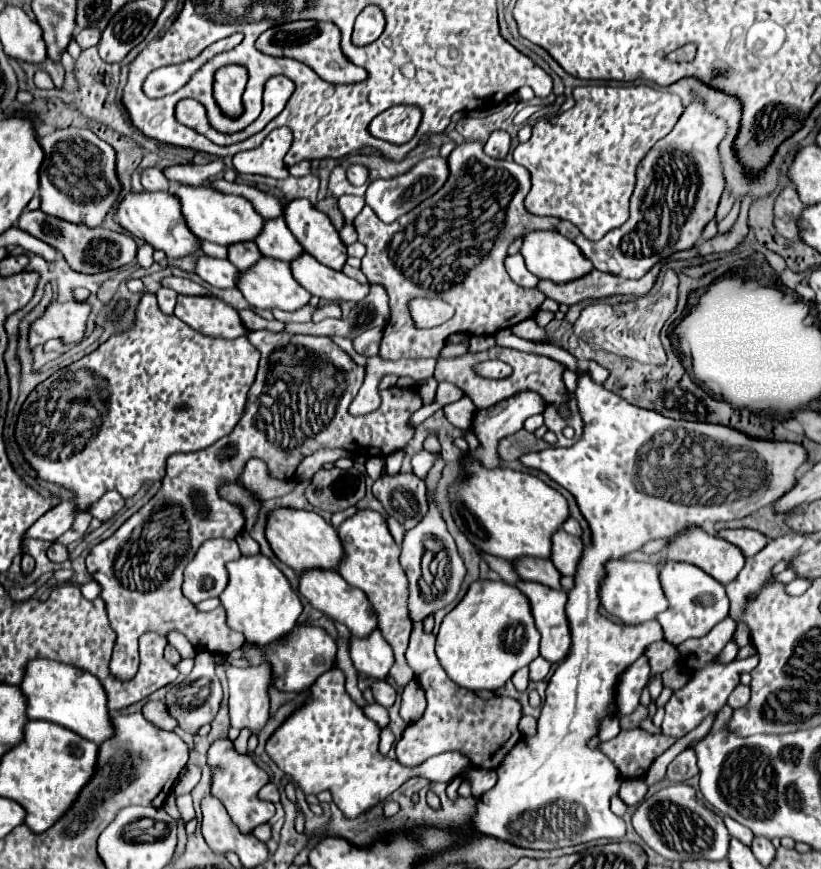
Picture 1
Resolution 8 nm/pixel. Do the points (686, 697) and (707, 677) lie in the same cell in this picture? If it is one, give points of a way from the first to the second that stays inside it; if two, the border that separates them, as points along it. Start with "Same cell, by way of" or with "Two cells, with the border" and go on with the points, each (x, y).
Same cell, by way of (694, 686)

